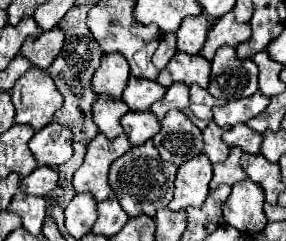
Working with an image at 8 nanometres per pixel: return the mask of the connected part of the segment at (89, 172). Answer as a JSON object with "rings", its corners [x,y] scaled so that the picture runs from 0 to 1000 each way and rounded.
{"rings":[[[343,552],[315,593],[294,651],[294,676],[259,718],[259,784],[266,801],[322,801],[336,834],[364,834],[385,817],[378,768],[378,701],[385,685],[427,651],[455,618],[448,568],[427,552],[406,577],[378,577]]]}

